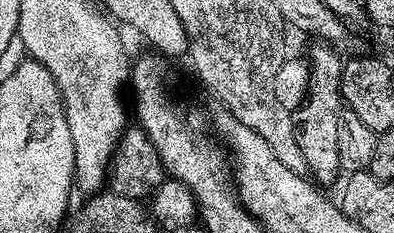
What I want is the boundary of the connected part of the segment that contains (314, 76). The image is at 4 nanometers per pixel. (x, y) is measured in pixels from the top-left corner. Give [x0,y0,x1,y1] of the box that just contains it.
[295,43,343,186]

